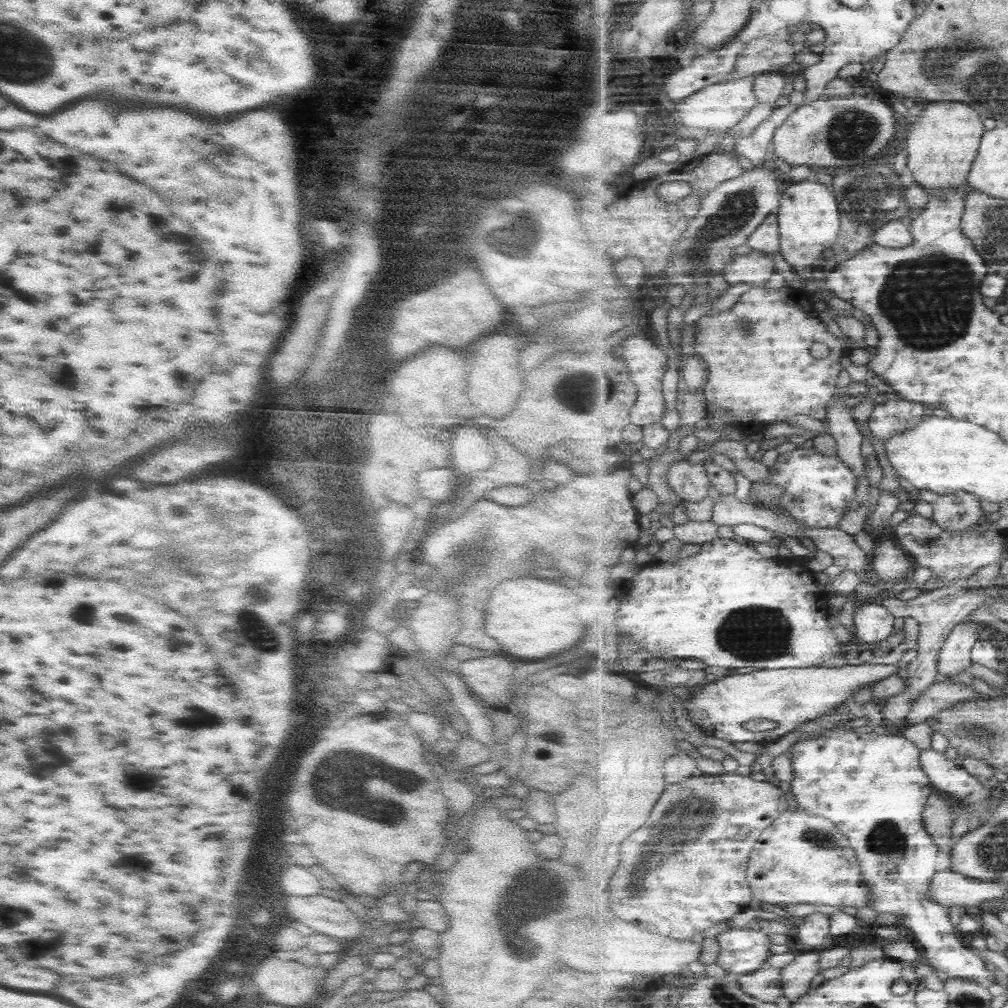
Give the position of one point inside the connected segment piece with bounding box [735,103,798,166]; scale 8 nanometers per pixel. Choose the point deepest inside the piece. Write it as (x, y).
(758, 147)

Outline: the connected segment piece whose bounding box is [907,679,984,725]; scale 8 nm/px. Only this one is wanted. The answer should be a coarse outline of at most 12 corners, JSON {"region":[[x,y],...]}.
{"region":[[938,681],[912,703],[917,725],[944,709],[984,696],[972,686]]}

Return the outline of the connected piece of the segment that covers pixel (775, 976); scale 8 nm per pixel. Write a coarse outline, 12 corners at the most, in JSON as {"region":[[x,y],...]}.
{"region":[[766,966],[739,979],[751,996],[775,1004],[784,968]]}

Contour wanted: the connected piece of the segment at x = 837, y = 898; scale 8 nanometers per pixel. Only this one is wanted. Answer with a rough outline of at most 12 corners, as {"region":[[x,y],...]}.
{"region":[[789,809],[749,864],[764,906],[872,907],[849,836]]}

